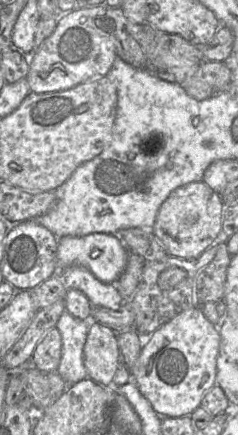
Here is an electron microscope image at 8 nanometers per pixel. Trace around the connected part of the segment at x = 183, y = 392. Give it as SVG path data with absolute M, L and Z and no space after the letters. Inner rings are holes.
M198 305L184 310L153 332L130 373L161 419L190 416L201 406L204 395L217 384L220 341L218 326L207 319Z

